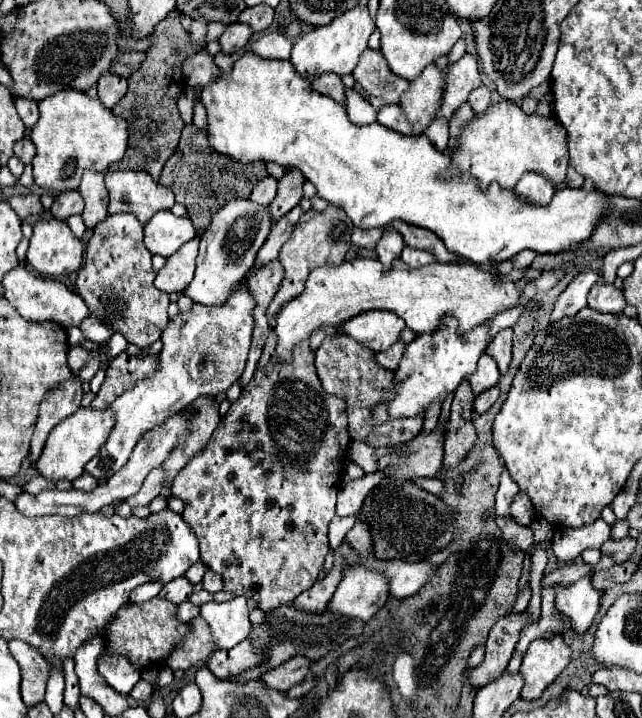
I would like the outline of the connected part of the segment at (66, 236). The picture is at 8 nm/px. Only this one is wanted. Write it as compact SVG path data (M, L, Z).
M57 218L39 220L33 224L27 262L43 276L71 274L79 270L83 262L83 244L71 232L67 222Z

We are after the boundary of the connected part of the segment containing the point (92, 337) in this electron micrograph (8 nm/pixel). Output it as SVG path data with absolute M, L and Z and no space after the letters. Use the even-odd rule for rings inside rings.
M91 316L85 318L79 328L81 328L85 340L97 342L97 344L105 344L105 340L113 334L113 332L109 332L109 328L105 328L105 324L101 324L97 320L91 320Z

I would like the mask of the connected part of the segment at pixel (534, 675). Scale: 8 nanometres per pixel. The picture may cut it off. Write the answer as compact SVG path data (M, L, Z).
M553 636L551 640L533 640L521 664L523 690L521 698L533 702L541 698L545 688L563 672L569 664L571 650L563 642L563 636Z

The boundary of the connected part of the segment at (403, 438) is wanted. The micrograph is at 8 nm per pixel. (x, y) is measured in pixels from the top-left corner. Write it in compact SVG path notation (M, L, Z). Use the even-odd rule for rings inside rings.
M337 332L335 336L329 336L321 342L321 346L315 352L315 368L321 378L323 388L339 396L347 402L347 416L349 416L349 438L351 440L363 440L365 444L371 444L373 448L391 448L395 444L409 442L419 434L423 428L423 416L413 418L389 418L377 426L373 426L373 410L377 404L385 402L385 390L391 390L395 386L395 374L387 368L381 368L375 362L375 352L361 344L359 340L345 336L343 332Z

